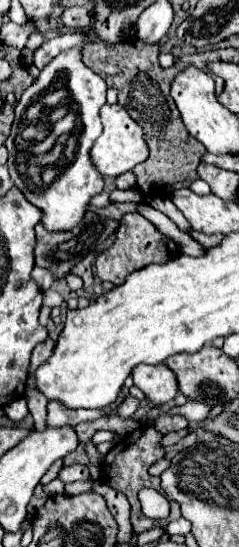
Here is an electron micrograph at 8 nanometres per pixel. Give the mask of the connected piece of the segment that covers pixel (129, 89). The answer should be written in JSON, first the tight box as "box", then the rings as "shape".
{"box":[84,40,206,196],"shape":[[[120,40],[114,46],[100,44],[98,60],[84,58],[84,64],[100,74],[108,86],[116,86],[120,90],[120,104],[128,106],[128,114],[144,126],[144,136],[148,138],[150,146],[150,158],[136,166],[134,172],[138,176],[138,190],[142,190],[146,196],[170,194],[174,188],[188,188],[198,178],[196,168],[200,164],[200,156],[206,152],[202,142],[198,142],[190,134],[186,138],[188,130],[184,128],[180,112],[170,96],[170,84],[180,68],[172,66],[164,70],[158,64],[158,52],[158,44]]]}

